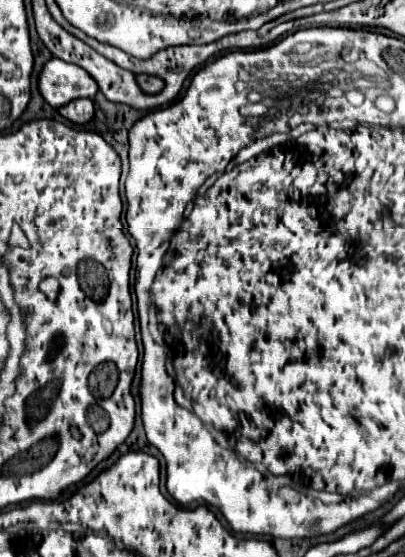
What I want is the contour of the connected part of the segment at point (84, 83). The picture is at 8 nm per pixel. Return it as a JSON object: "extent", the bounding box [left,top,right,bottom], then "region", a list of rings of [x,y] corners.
{"extent":[38,59,98,109],"region":[[[50,59],[38,79],[42,97],[58,109],[74,99],[94,99],[98,93],[98,83],[78,65]]]}

